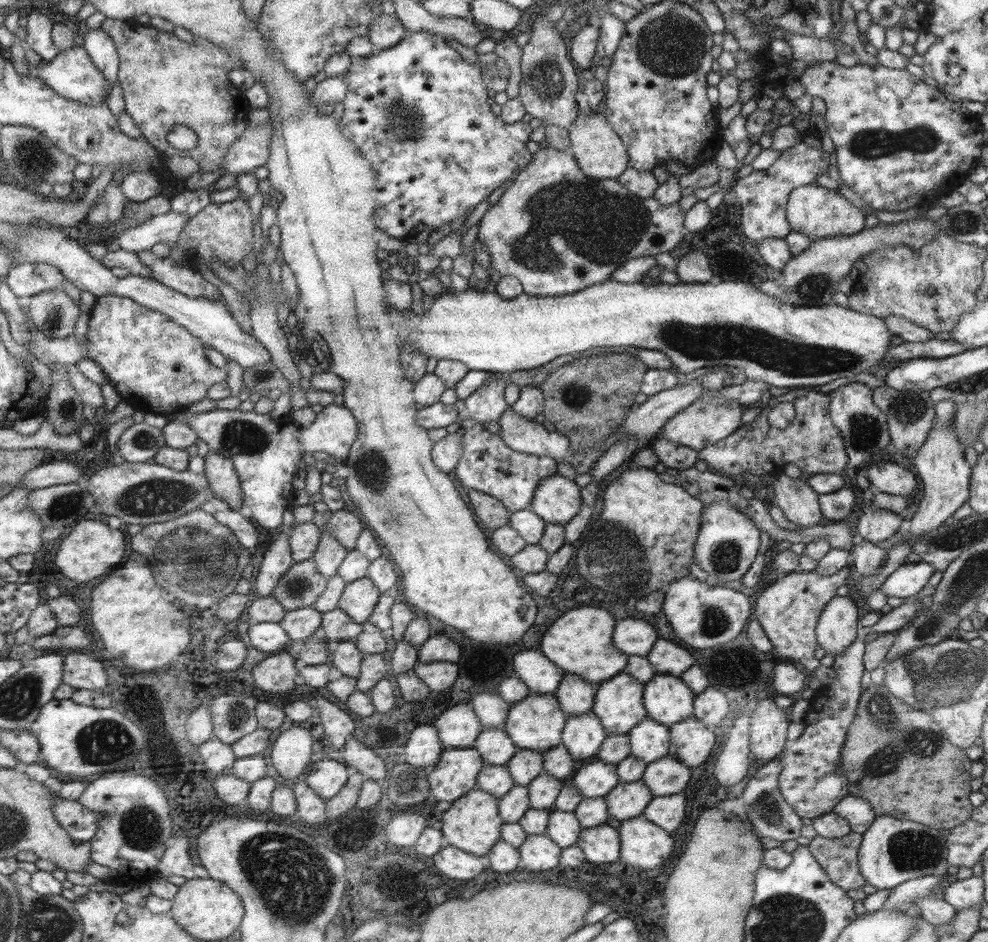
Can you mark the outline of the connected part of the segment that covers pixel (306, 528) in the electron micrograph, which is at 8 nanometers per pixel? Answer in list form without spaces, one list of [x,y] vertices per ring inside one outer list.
[[[306,521],[293,525],[288,529],[288,533],[290,551],[294,562],[312,558],[320,535],[320,528],[316,526],[316,522]]]

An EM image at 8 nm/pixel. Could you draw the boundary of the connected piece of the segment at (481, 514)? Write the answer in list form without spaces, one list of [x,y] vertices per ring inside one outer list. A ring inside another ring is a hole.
[[[467,490],[469,504],[473,514],[481,520],[482,524],[493,530],[508,522],[510,511],[508,511],[499,500],[475,490]]]

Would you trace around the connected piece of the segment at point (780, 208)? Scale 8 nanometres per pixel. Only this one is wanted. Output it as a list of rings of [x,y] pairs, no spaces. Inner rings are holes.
[[[801,141],[800,143],[795,143],[793,147],[781,151],[775,162],[768,168],[765,168],[765,170],[754,170],[751,171],[750,175],[743,178],[735,178],[730,188],[733,190],[737,202],[741,205],[740,227],[743,230],[743,234],[747,238],[751,238],[754,244],[766,238],[783,239],[786,234],[789,234],[791,227],[786,221],[786,202],[789,192],[798,186],[815,184],[816,177],[821,172],[827,172],[829,157],[832,155],[827,154],[821,147],[809,147]]]

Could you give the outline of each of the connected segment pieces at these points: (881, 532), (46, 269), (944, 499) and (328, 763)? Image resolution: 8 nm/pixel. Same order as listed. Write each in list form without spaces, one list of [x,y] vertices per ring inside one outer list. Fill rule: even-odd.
[[[866,502],[857,517],[856,533],[866,541],[881,545],[898,529],[901,521],[899,514],[877,509],[871,502]]]
[[[27,262],[9,268],[5,280],[13,294],[22,301],[39,292],[51,289],[62,289],[62,272],[56,266],[44,262]]]
[[[939,400],[934,403],[933,428],[930,429],[923,444],[913,454],[915,458],[912,464],[923,485],[923,498],[914,515],[908,520],[910,535],[915,538],[923,534],[928,535],[929,530],[951,517],[969,498],[970,467],[965,460],[964,446],[955,438],[955,432],[953,432],[955,406],[949,400]]]
[[[321,759],[313,761],[311,770],[305,774],[304,781],[307,786],[327,800],[331,798],[345,784],[350,769],[345,767],[345,763],[332,759]]]

